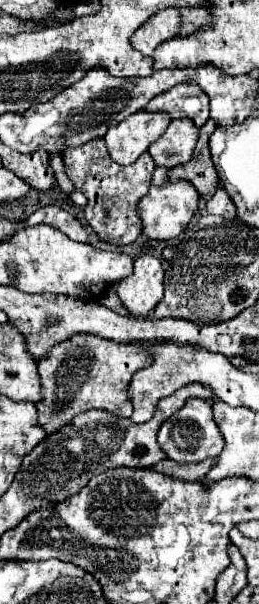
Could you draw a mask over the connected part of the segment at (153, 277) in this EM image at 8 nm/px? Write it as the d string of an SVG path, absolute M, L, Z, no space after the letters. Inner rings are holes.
M152 254L134 260L134 274L116 284L122 306L136 318L146 318L162 300L162 262Z

